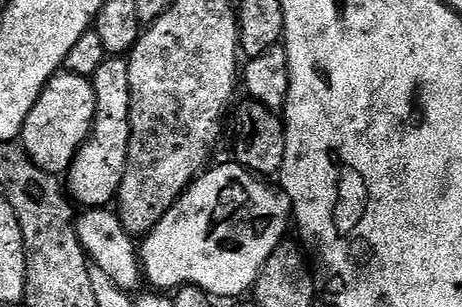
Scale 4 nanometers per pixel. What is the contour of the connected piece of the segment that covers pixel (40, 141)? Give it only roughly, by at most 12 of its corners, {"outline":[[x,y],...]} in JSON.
{"outline":[[59,71],[21,128],[20,148],[64,174],[93,132],[92,80]]}

